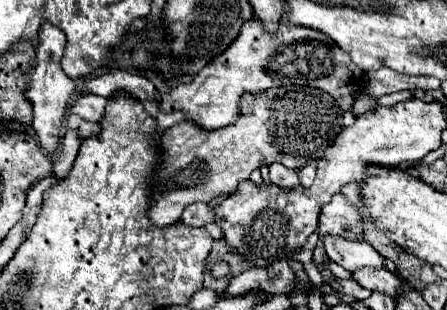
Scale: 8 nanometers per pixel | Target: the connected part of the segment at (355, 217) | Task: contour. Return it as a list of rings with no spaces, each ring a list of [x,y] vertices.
[[[336,194],[320,212],[318,224],[318,244],[314,248],[314,266],[318,270],[326,268],[328,256],[324,250],[324,236],[342,236],[348,240],[362,240],[364,242],[364,216],[356,206],[352,206],[344,194]]]

